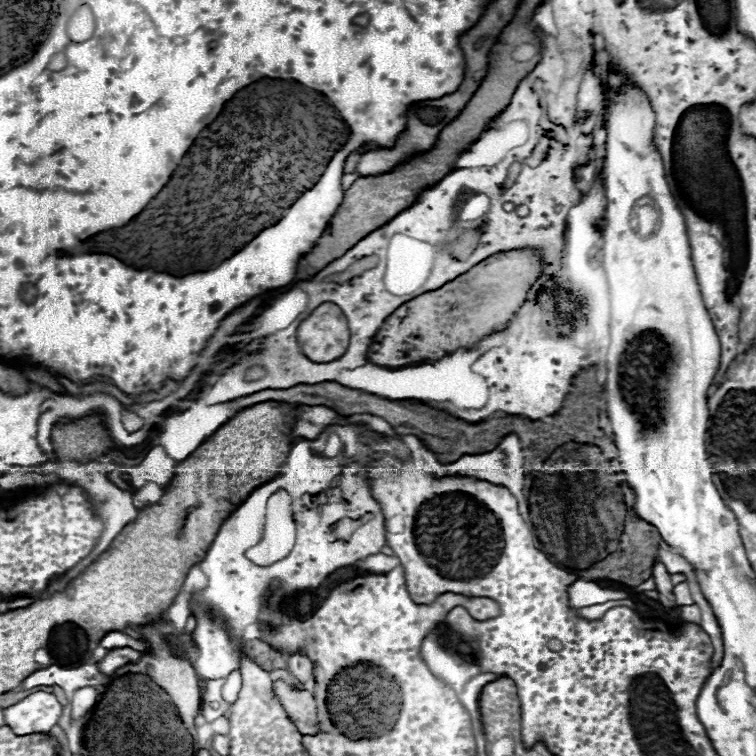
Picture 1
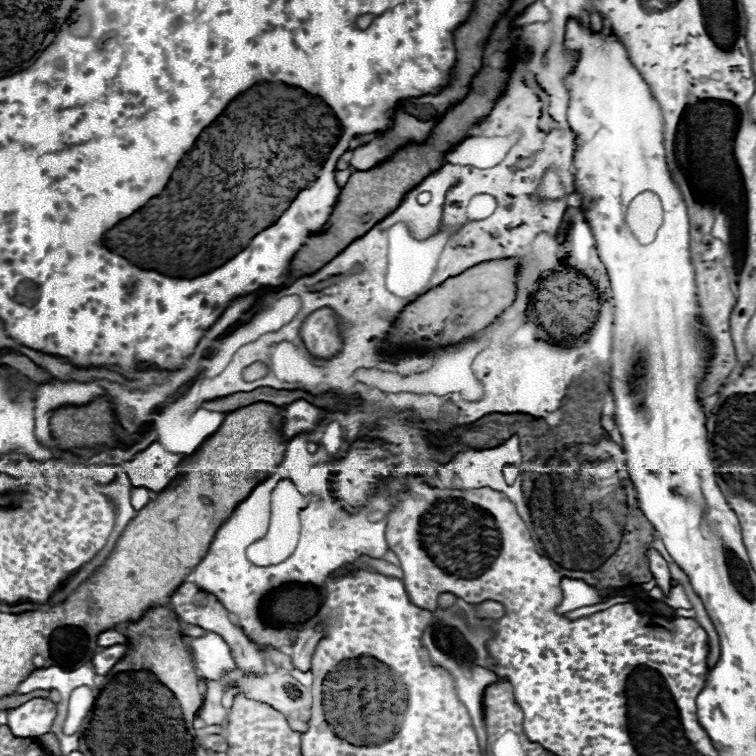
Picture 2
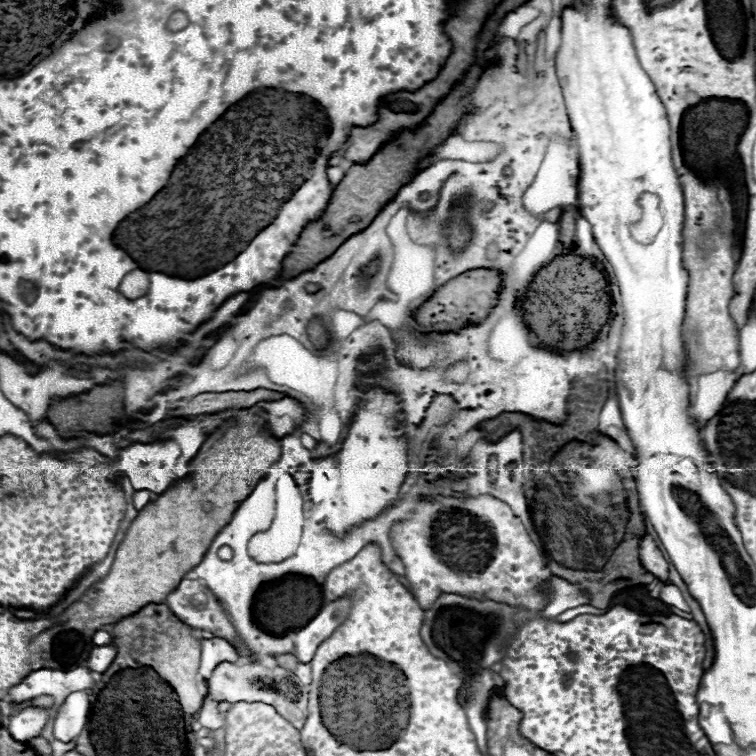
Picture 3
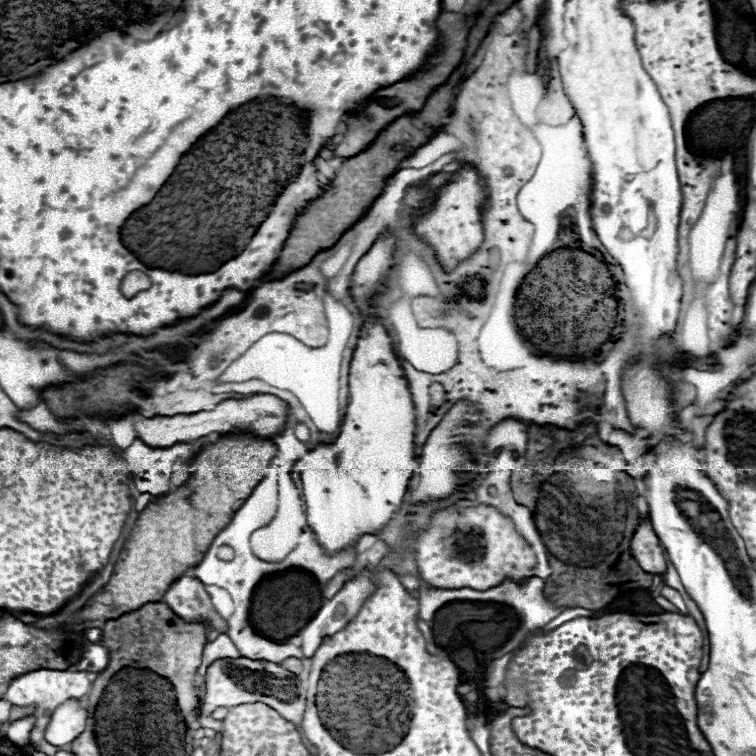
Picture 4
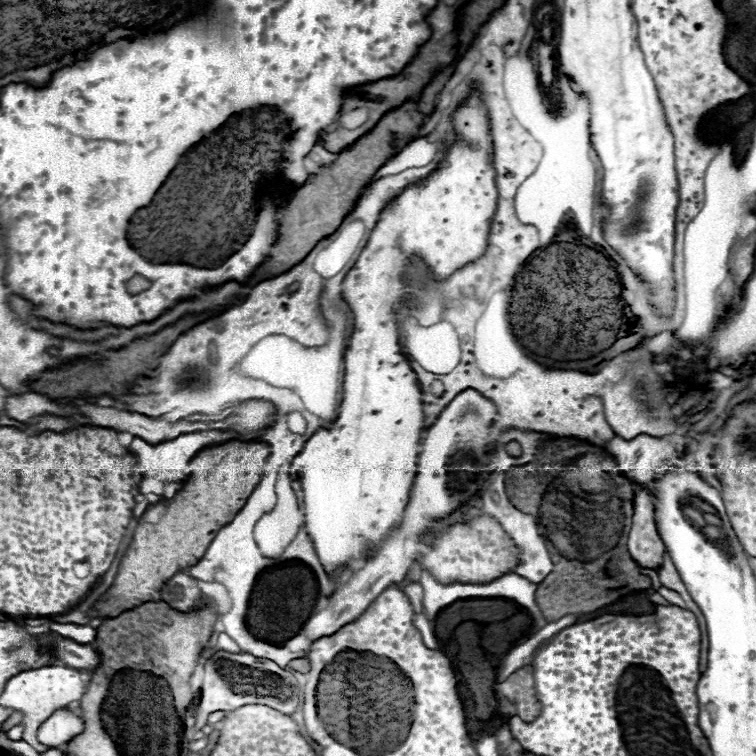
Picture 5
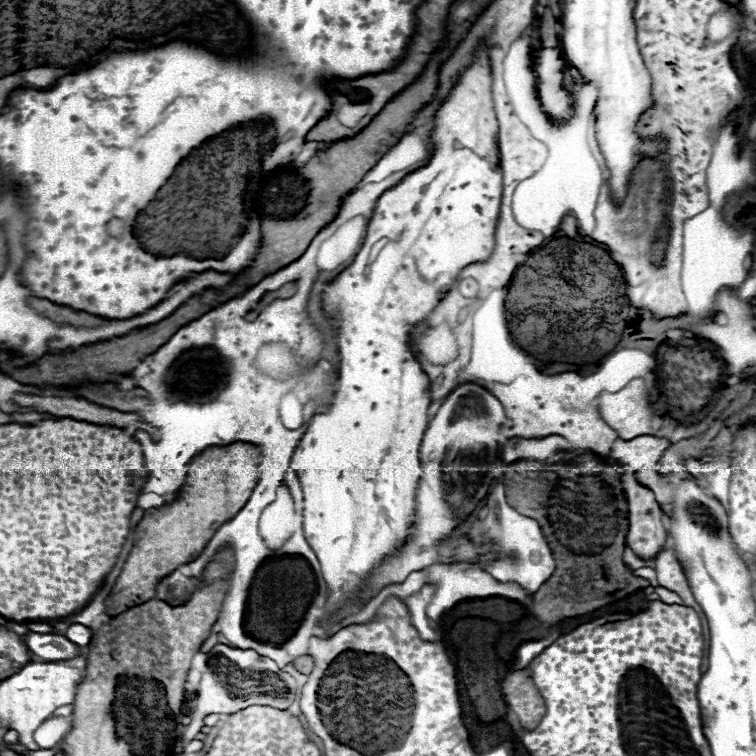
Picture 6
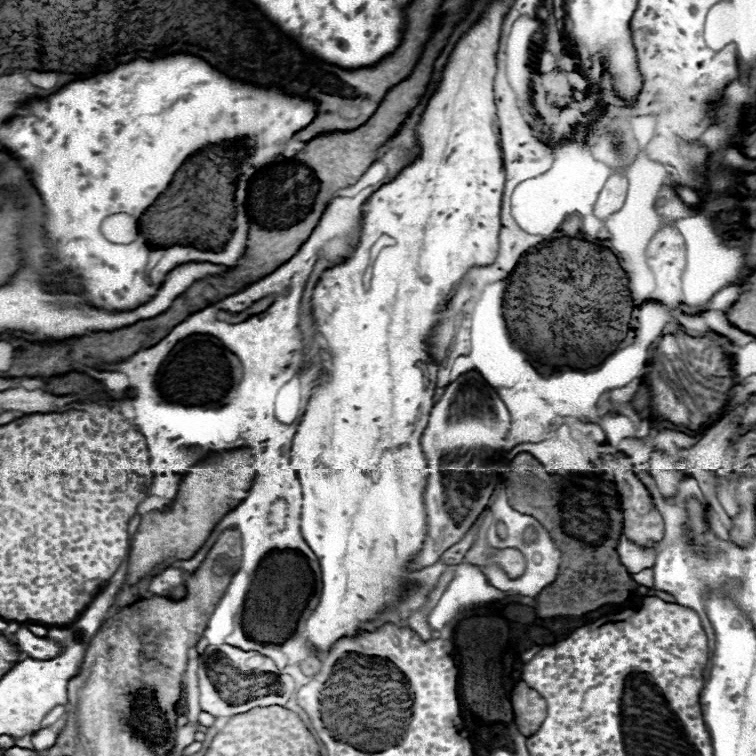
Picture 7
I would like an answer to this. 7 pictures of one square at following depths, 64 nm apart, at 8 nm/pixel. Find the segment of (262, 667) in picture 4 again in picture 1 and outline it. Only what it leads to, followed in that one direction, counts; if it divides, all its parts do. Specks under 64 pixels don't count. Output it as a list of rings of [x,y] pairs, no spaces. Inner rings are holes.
[[[276,680],[272,684],[272,694],[278,698],[286,714],[292,718],[296,730],[302,734],[316,734],[318,720],[316,720],[316,702],[308,690],[292,688],[284,680]]]

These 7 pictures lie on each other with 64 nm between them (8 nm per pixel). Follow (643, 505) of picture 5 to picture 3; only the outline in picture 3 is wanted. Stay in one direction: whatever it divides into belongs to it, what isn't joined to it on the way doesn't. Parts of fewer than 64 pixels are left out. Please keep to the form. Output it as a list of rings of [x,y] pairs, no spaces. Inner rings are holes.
[[[648,532],[638,540],[638,554],[640,554],[642,566],[650,574],[654,574],[656,578],[660,578],[662,582],[668,580],[668,562],[664,560],[662,550],[658,548],[658,544],[654,542],[654,538]]]

